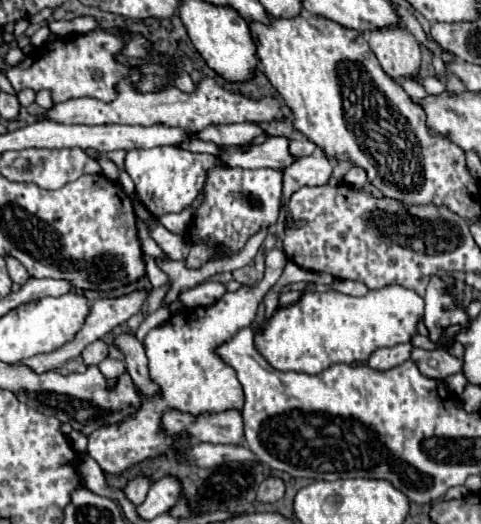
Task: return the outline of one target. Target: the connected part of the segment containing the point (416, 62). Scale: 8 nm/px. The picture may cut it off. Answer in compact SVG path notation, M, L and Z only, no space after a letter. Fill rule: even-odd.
M386 27L372 29L368 45L378 57L384 73L388 77L404 77L418 73L420 67L420 45L408 33L406 27Z

